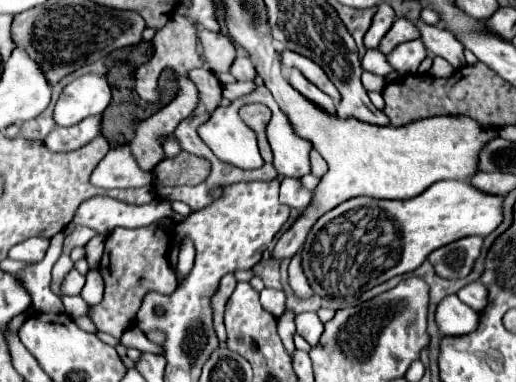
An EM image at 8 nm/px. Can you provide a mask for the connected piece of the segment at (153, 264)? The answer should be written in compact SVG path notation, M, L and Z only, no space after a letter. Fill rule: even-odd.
M157 223L139 229L117 227L115 231L111 231L111 235L107 237L107 251L99 265L101 277L105 281L105 297L87 313L99 331L121 339L121 335L137 323L137 311L149 291L163 295L171 295L175 291L175 271L171 269L167 259L169 247L171 237Z

